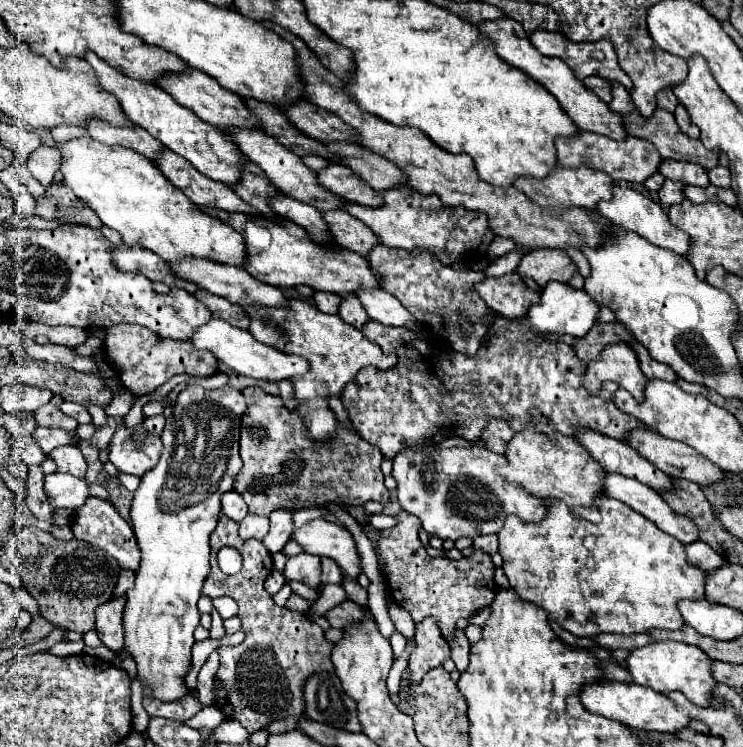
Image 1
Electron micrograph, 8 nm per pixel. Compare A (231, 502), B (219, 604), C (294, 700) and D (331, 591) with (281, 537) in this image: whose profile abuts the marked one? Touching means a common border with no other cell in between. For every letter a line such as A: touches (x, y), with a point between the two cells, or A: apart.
A: apart
B: apart
C: touches (266, 547)
D: apart

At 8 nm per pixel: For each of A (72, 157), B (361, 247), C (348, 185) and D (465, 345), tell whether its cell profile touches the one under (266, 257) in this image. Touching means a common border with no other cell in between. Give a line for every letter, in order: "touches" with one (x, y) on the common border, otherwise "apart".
A: touches (233, 229)
B: touches (352, 251)
C: apart
D: touches (375, 271)

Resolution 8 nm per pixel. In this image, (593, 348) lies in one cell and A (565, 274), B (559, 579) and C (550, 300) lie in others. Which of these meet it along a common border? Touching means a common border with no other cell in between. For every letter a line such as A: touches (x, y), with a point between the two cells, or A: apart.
A: apart
B: apart
C: touches (586, 333)

